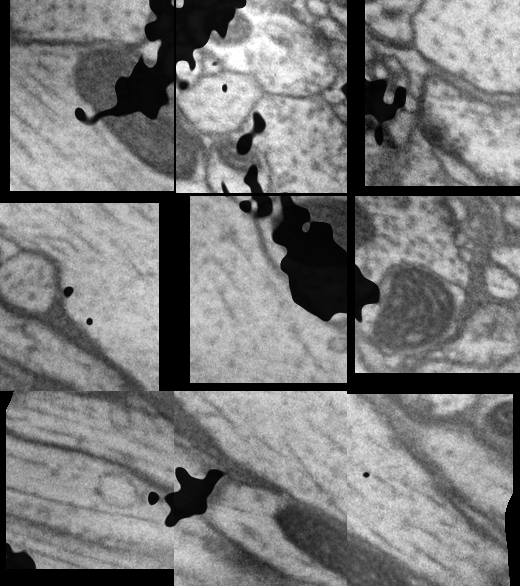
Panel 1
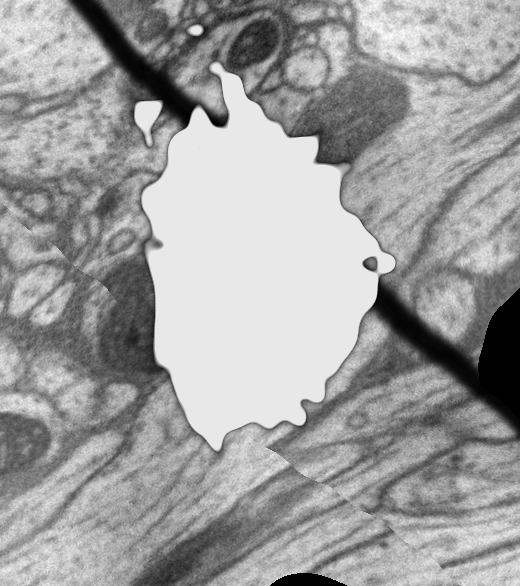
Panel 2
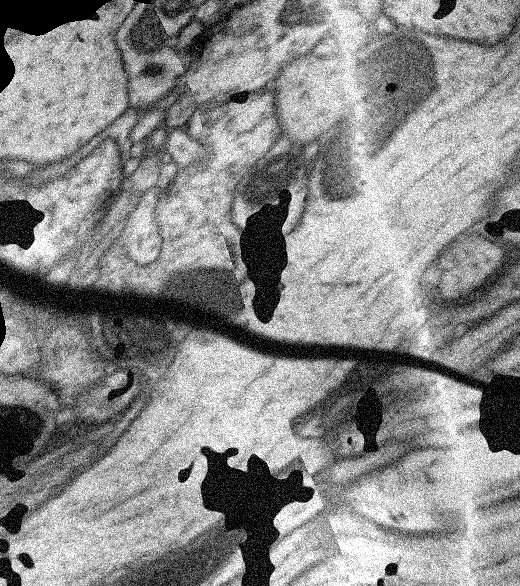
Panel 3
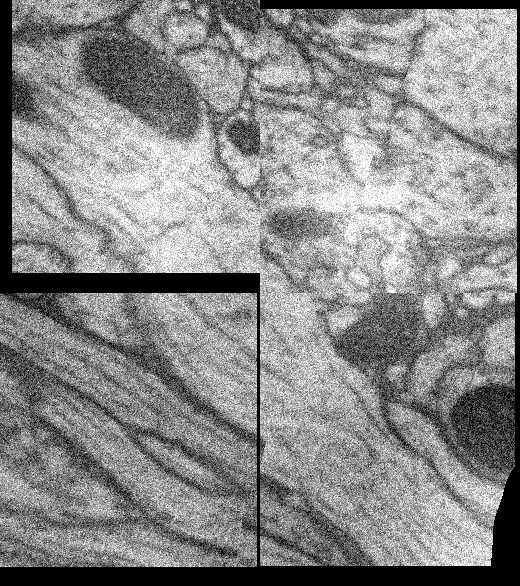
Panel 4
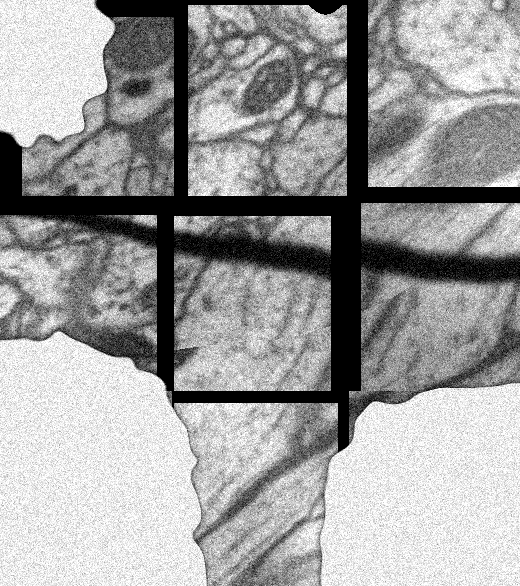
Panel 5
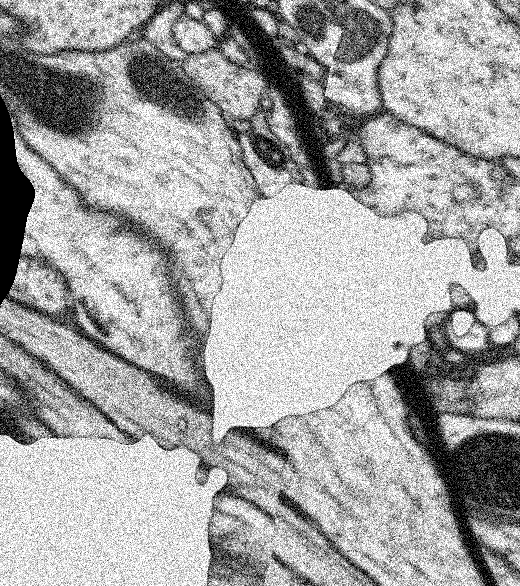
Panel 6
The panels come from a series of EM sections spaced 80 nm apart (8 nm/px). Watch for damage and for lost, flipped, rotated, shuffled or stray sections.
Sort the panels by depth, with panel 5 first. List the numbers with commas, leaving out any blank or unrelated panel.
5, 6, 4, 2, 3, 1

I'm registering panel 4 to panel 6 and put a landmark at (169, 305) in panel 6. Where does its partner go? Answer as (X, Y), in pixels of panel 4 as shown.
(136, 300)

